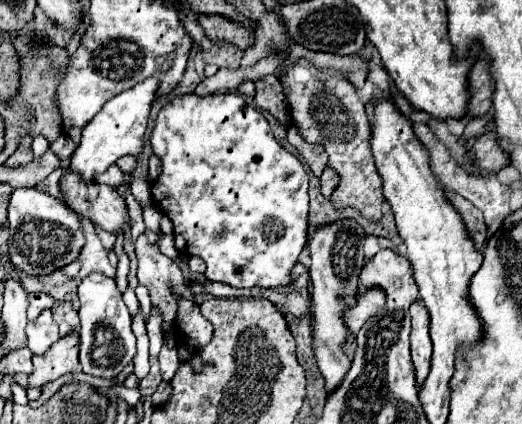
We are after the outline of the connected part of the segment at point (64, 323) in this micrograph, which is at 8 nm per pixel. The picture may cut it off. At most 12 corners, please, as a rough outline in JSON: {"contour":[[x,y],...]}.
{"contour":[[54,302],[60,336],[78,330],[78,312],[70,302]]}

